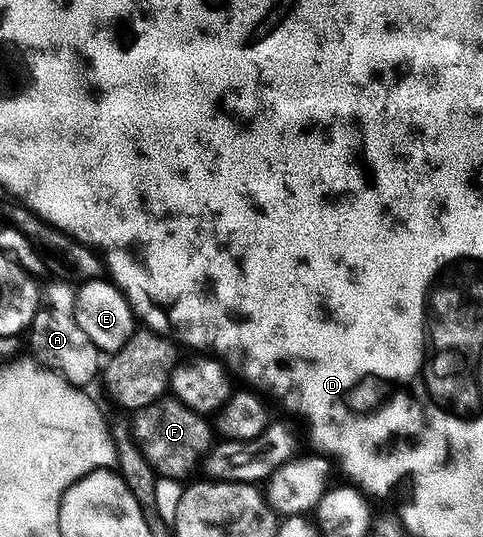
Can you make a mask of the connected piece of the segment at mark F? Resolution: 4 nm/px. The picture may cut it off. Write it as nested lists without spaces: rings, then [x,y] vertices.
[[[165,395],[160,400],[135,410],[133,417],[136,418],[132,421],[130,436],[161,477],[191,478],[191,473],[201,468],[214,445],[214,429],[209,418],[205,414],[194,412],[171,395]]]

